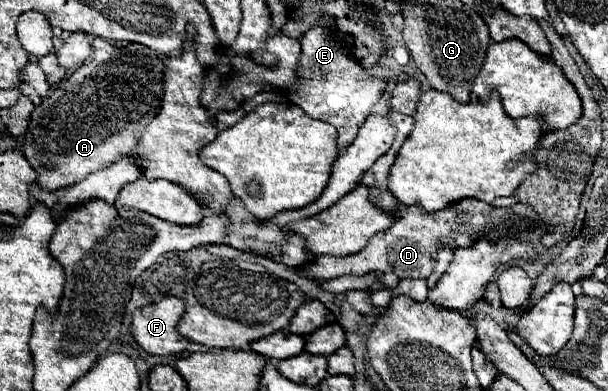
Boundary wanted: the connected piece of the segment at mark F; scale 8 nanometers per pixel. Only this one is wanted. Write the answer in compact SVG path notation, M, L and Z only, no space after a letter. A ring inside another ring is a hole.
M175 296L135 310L131 332L137 344L149 354L157 356L169 356L187 350L191 342L177 332L177 324L183 318L183 312L185 304Z

